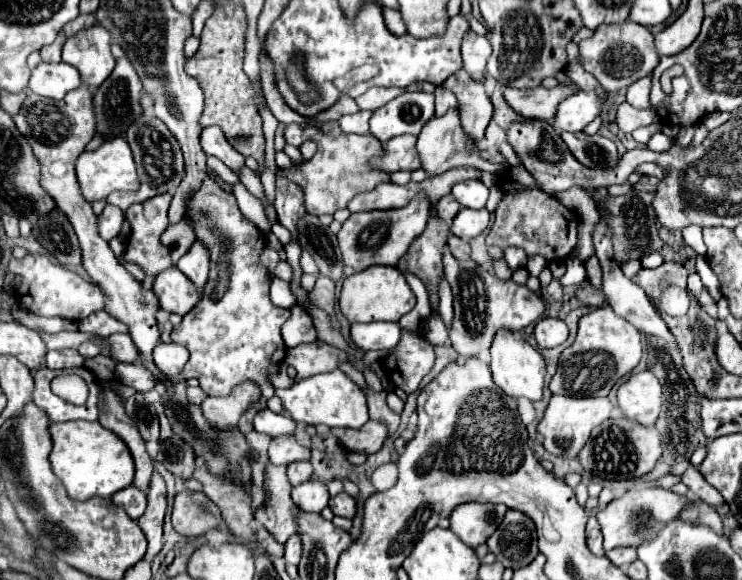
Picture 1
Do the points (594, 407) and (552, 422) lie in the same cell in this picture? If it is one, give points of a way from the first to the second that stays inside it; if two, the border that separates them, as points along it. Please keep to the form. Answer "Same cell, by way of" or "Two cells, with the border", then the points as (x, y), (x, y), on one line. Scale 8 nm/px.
Same cell, by way of (569, 420)

